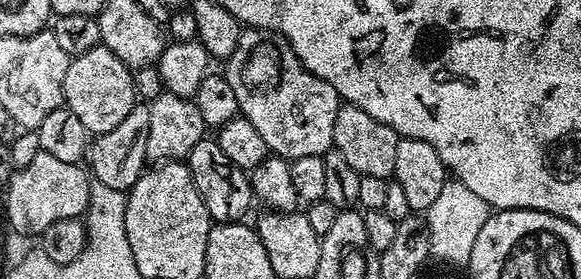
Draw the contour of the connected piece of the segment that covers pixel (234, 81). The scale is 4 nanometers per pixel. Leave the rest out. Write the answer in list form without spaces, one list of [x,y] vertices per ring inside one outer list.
[[[242,28],[239,43],[235,43],[235,51],[231,51],[224,65],[227,83],[231,83],[235,90],[235,99],[239,99],[240,116],[246,117],[251,127],[263,135],[263,143],[267,143],[270,154],[294,161],[303,159],[303,155],[323,155],[333,148],[335,115],[343,102],[331,83],[311,75],[311,71],[303,67],[287,39],[280,33],[272,29]]]

